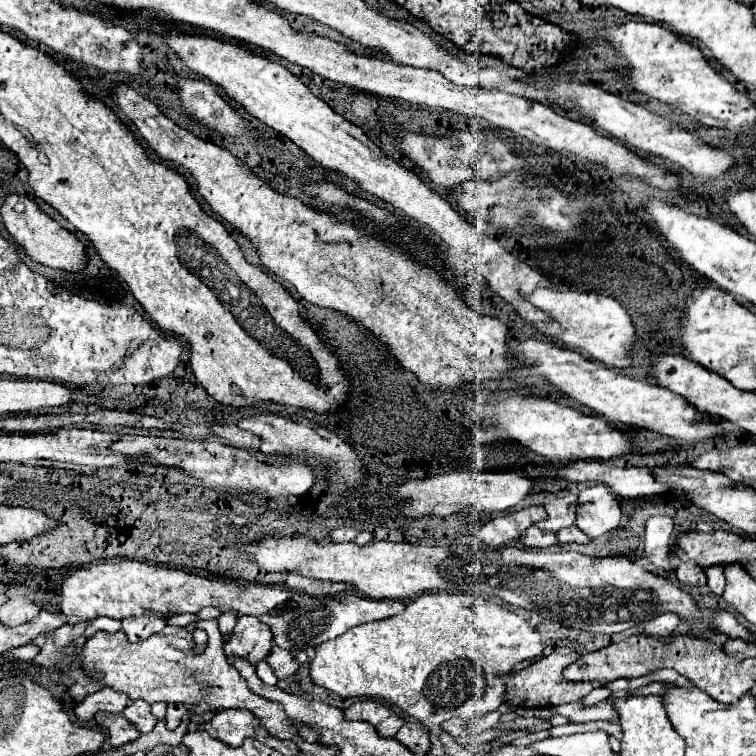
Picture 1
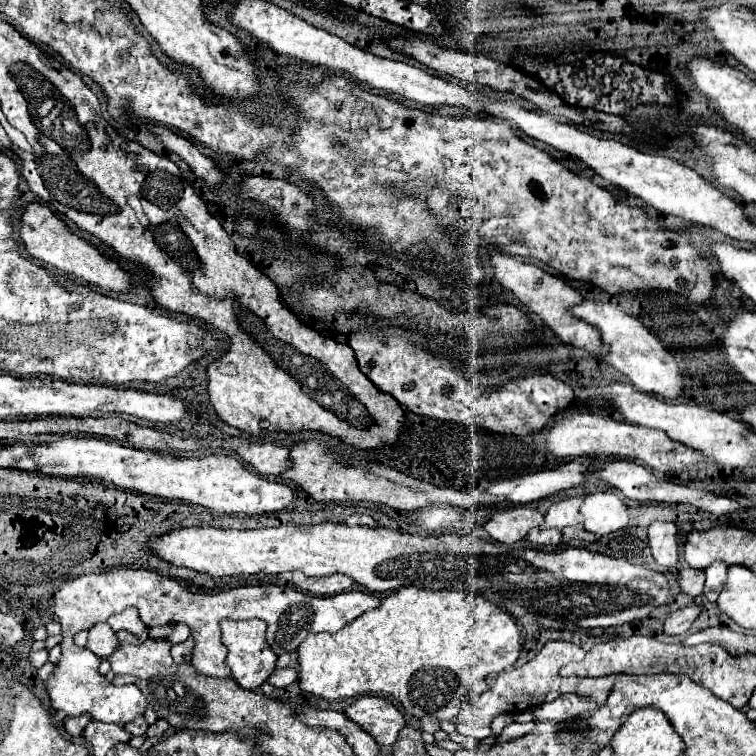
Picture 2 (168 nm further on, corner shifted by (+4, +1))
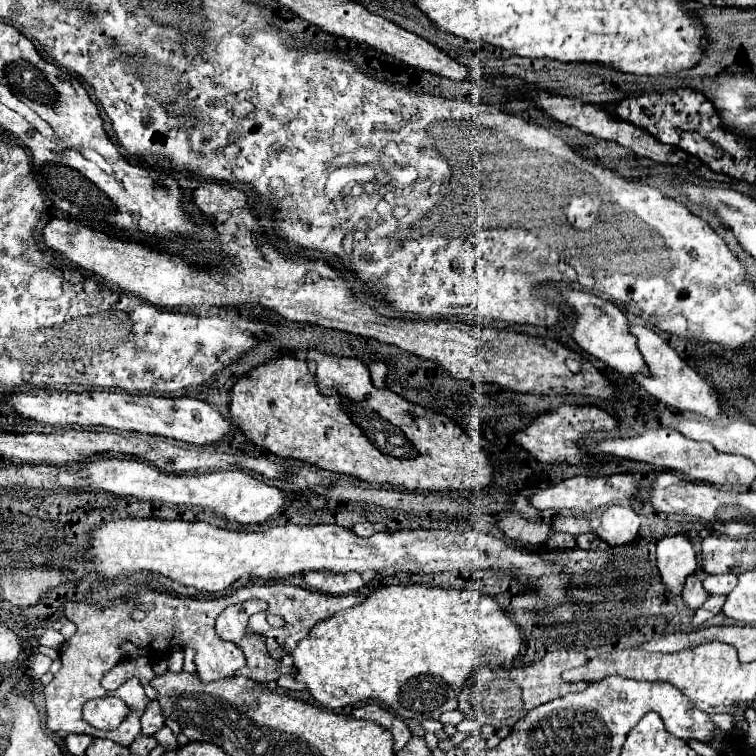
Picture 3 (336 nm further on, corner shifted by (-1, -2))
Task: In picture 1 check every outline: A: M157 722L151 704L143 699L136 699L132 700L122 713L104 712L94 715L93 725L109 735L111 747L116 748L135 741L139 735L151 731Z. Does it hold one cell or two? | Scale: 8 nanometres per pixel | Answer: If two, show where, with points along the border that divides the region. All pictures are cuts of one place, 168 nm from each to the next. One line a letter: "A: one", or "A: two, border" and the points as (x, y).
A: two, border (122, 713), (131, 723), (141, 733)

